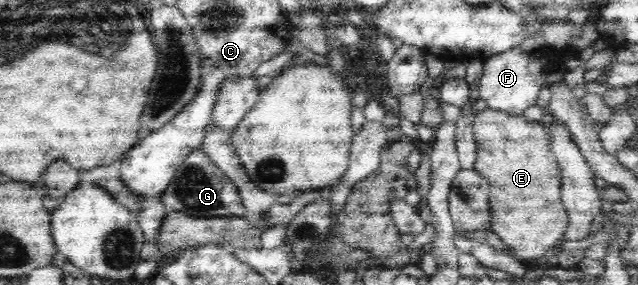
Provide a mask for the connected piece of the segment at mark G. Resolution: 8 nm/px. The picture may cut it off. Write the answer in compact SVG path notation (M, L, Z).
M194 149L187 160L179 166L169 186L159 200L165 203L169 213L182 212L192 217L209 218L224 216L244 216L244 204L239 189L225 175L202 149Z

